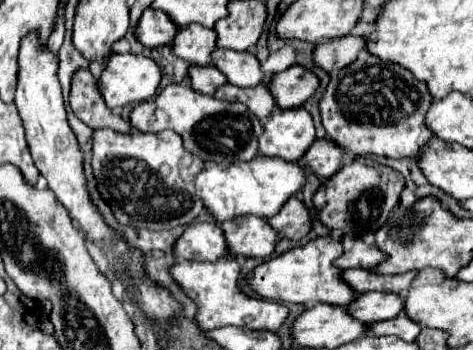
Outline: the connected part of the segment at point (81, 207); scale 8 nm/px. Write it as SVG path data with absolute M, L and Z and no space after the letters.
M28 32L20 42L20 56L18 56L18 86L16 86L16 108L20 112L20 118L26 128L26 142L30 146L32 158L40 174L48 180L48 188L56 194L56 200L64 204L70 218L78 222L82 230L86 230L88 238L96 248L104 252L110 264L110 272L116 280L124 282L126 286L134 288L134 298L140 304L144 316L148 316L152 322L158 322L162 326L164 318L174 316L180 306L168 298L166 290L156 290L156 286L148 286L144 282L144 272L140 270L142 258L132 250L130 246L124 246L108 226L104 226L104 220L100 220L100 214L96 214L96 208L92 206L88 192L86 192L86 180L82 170L82 152L78 148L78 142L72 134L72 128L66 120L66 108L62 100L60 82L56 76L58 70L58 56L50 52L46 46L42 46L36 32Z

